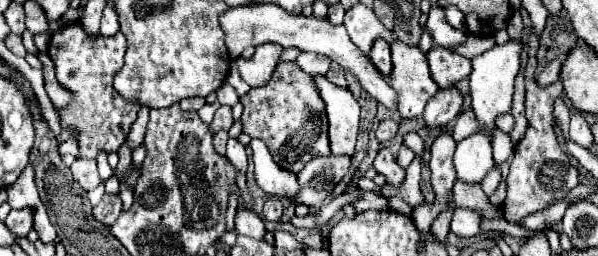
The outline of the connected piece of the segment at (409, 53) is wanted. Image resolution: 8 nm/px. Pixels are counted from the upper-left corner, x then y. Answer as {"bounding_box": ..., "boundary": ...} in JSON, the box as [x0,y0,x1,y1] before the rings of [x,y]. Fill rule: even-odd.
{"bounding_box":[390,42,440,118],"boundary":[[[404,42],[390,44],[392,48],[392,72],[390,84],[400,94],[398,114],[402,118],[422,116],[426,102],[440,90],[432,80],[426,54],[418,46],[408,46]]]}

